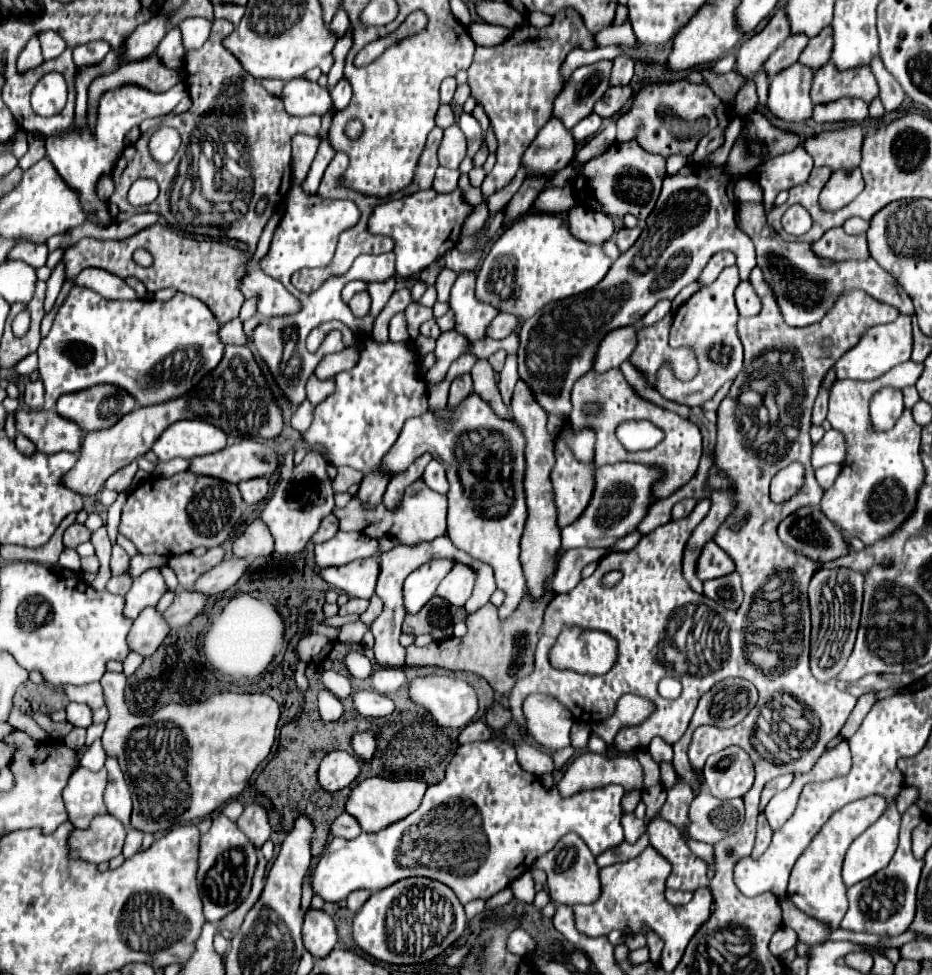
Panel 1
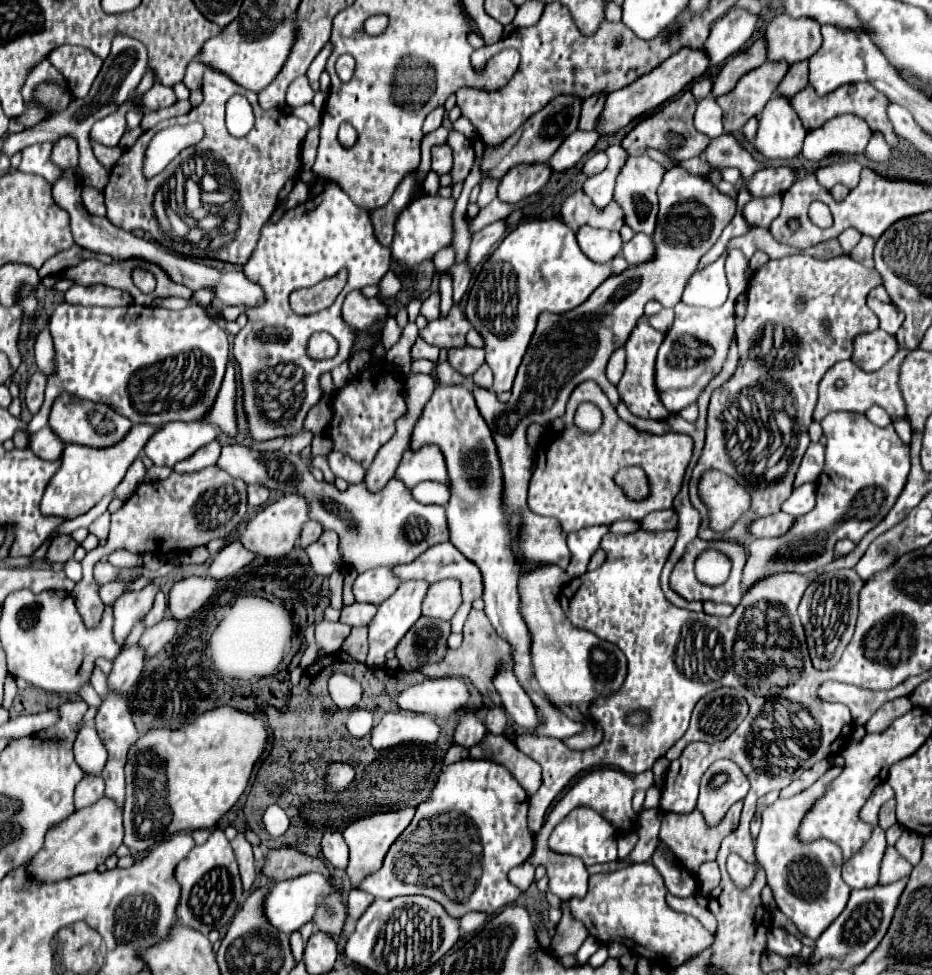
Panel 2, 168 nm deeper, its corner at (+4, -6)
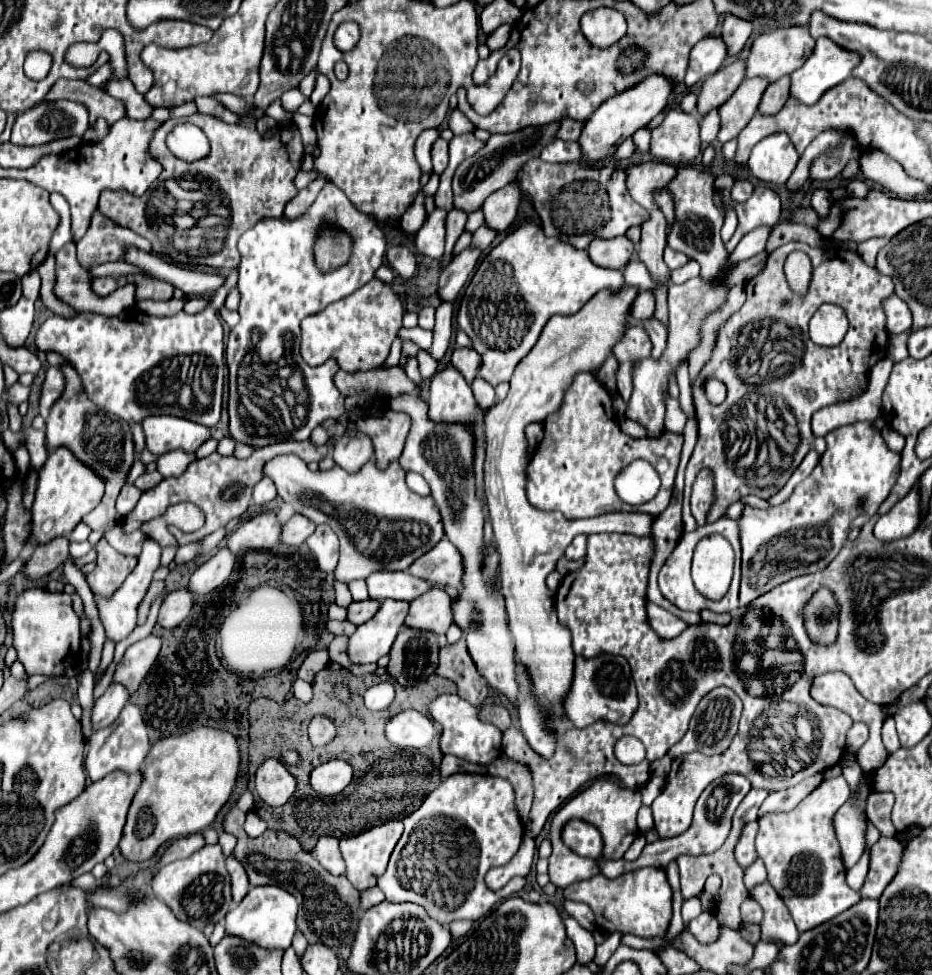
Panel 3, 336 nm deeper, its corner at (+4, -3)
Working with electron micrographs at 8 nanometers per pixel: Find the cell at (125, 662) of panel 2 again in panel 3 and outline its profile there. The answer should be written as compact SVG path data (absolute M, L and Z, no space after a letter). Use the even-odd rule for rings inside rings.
M112 683L106 689L106 693L96 701L96 705L92 709L92 717L90 717L92 733L96 733L98 729L110 727L116 721L116 717L120 715L120 711L126 705L126 701L128 701L126 687L122 687L118 683Z

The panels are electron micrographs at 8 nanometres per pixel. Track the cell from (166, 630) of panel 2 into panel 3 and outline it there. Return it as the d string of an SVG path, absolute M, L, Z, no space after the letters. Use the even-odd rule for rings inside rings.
M148 635L146 639L130 645L126 649L124 657L120 659L120 663L116 665L112 681L124 685L128 689L128 693L132 695L140 687L144 677L148 675L150 667L154 665L160 645L162 645L162 641L156 635Z

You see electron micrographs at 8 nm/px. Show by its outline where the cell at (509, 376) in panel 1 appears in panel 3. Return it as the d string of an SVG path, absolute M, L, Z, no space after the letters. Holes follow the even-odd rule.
M525 221L480 263L460 301L456 321L482 357L482 379L496 387L510 381L514 367L534 347L552 315L576 313L598 291L618 293L622 287L620 271L594 265L586 251L574 249L558 237L546 237L540 224Z

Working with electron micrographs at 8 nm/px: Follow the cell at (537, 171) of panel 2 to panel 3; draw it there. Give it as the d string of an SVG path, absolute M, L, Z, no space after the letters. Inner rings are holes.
M508 183L506 187L494 191L482 205L484 225L498 233L506 231L518 213L520 199L522 199L522 195L520 195L520 189L516 183Z

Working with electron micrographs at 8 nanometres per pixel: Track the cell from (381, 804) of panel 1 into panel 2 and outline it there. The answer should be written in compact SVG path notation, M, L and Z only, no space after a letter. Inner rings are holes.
M404 808L404 810L390 810L390 812L376 812L364 818L358 818L350 822L344 830L344 840L350 848L350 864L346 868L346 874L352 884L358 884L366 874L374 872L380 868L384 854L388 852L390 844L402 834L402 830L412 822L414 818L414 808Z

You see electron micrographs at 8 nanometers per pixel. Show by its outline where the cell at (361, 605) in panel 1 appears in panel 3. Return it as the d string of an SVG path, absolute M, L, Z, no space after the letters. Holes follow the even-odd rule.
M366 599L360 603L352 603L348 607L348 621L352 621L354 625L362 625L366 623L370 617L374 617L374 613L380 609L380 603L374 599Z

